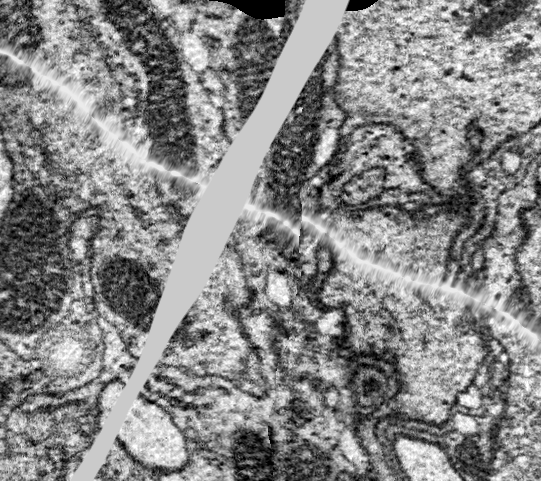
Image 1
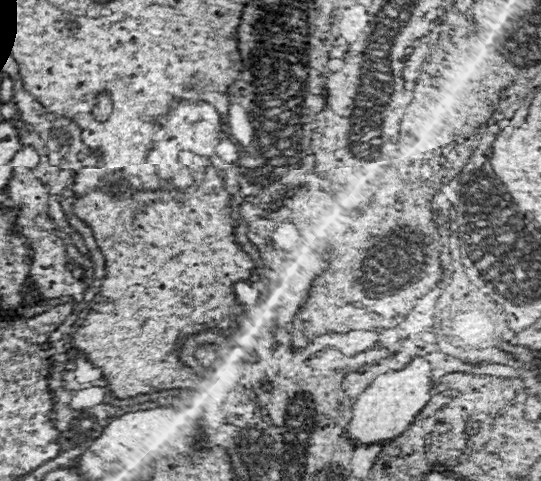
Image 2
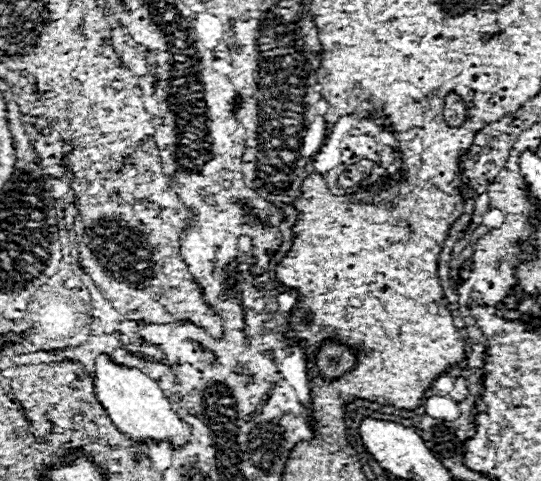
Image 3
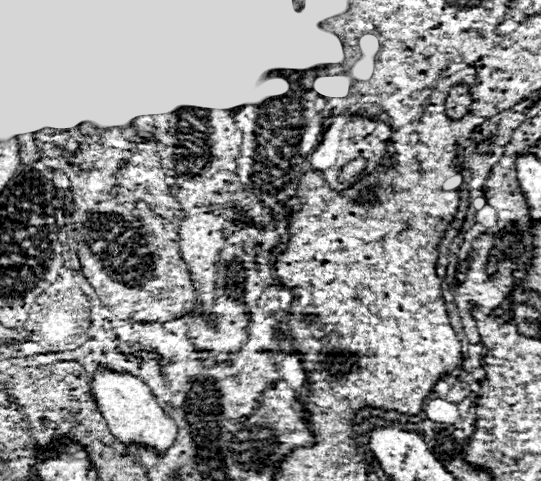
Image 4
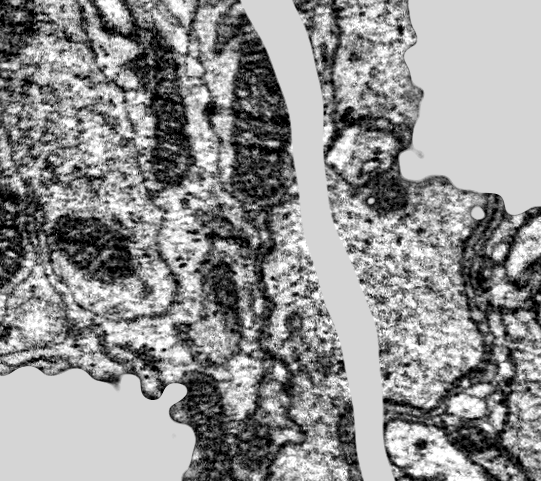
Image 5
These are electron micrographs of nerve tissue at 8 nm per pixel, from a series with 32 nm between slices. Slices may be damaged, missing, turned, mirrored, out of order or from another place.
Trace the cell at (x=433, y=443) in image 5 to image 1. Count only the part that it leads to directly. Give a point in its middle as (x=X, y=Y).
(x=427, y=467)

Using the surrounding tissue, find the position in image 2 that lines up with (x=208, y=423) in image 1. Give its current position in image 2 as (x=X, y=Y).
(x=333, y=390)

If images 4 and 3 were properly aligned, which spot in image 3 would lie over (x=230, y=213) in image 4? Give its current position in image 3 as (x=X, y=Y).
(x=231, y=212)

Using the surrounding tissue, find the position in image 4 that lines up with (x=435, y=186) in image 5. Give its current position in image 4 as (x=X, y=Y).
(x=413, y=186)

